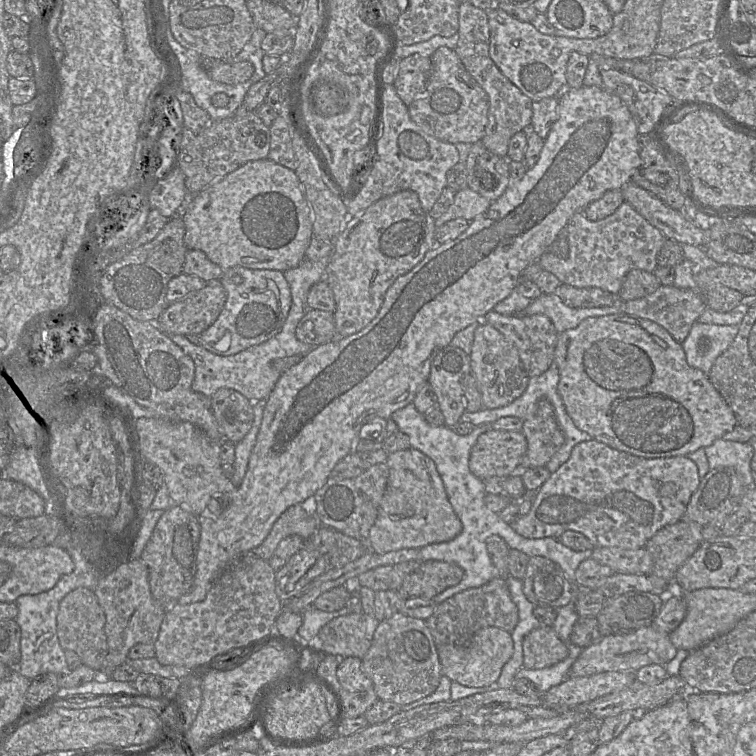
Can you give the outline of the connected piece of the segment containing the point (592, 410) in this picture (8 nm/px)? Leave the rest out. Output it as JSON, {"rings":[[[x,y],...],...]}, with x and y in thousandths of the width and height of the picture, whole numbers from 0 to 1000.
{"rings":[[[828,414],[775,421],[762,434],[738,442],[733,479],[737,481],[741,496],[738,520],[761,563],[778,573],[783,581],[808,593],[857,607],[901,603],[931,594],[976,562],[968,541],[943,511],[938,497],[913,484],[902,455],[894,451],[880,434],[861,423]]]}

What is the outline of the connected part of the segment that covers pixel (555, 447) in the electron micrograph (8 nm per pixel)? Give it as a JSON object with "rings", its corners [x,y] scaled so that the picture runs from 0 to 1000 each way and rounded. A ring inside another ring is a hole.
{"rings":[[[714,528],[708,548],[692,557],[689,571],[697,583],[697,594],[687,623],[722,616],[747,585],[733,540],[724,528]]]}

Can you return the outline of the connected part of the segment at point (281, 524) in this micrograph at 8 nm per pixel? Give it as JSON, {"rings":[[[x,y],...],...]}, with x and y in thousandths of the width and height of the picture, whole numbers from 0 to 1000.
{"rings":[[[414,660],[407,665],[388,668],[372,680],[348,718],[332,731],[354,742],[376,712],[396,708],[405,714],[411,712],[423,696],[426,694],[415,680]]]}

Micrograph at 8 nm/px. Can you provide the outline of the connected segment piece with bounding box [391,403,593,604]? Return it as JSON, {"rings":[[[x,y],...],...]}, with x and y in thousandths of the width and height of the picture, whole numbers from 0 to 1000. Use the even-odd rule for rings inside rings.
{"rings":[[[546,533],[522,544],[519,556],[525,561],[528,570],[536,573],[542,581],[545,593],[552,594],[573,608],[577,620],[586,636],[594,664],[611,692],[610,705],[593,717],[574,718],[554,726],[556,742],[578,741],[602,745],[614,754],[611,767],[602,775],[589,779],[577,787],[573,794],[583,799],[597,788],[620,778],[635,776],[652,765],[660,762],[659,753],[653,749],[643,724],[643,714],[649,708],[664,710],[673,726],[683,726],[700,737],[717,735],[738,746],[746,755],[755,774],[762,775],[763,786],[769,778],[762,771],[761,755],[766,746],[782,737],[784,728],[759,729],[733,710],[700,713],[687,708],[676,694],[668,690],[660,680],[646,673],[640,664],[643,653],[640,636],[626,628],[619,616],[622,598],[638,573],[649,566],[648,561],[628,563],[618,575],[607,575],[589,562],[569,562]]]}

